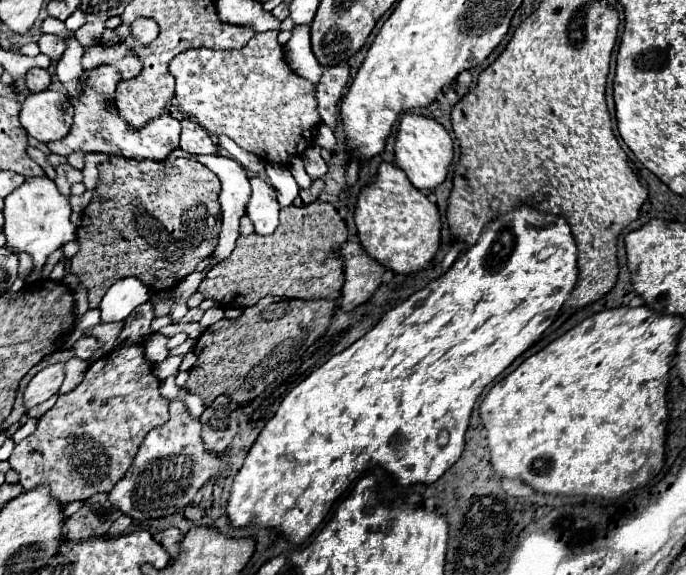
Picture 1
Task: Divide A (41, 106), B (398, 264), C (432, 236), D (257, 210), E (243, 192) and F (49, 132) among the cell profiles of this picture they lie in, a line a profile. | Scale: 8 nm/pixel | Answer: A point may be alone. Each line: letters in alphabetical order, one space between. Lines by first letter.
A F
B C
D
E

